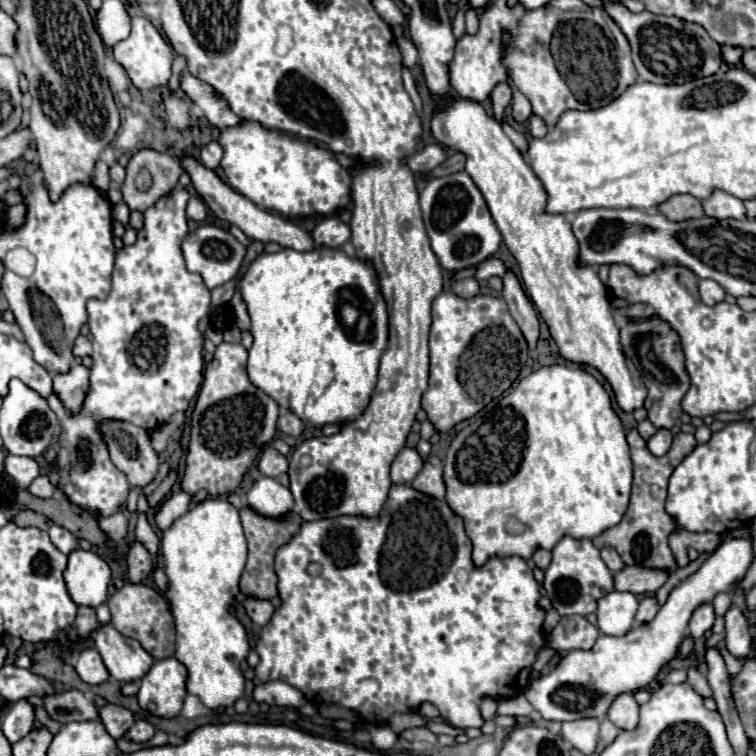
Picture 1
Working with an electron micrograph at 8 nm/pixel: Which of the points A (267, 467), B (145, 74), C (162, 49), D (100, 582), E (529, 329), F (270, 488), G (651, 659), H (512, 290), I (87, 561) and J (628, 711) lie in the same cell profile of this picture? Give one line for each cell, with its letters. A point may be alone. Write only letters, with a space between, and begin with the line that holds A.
A
B C
D I
E H
F
G
J

